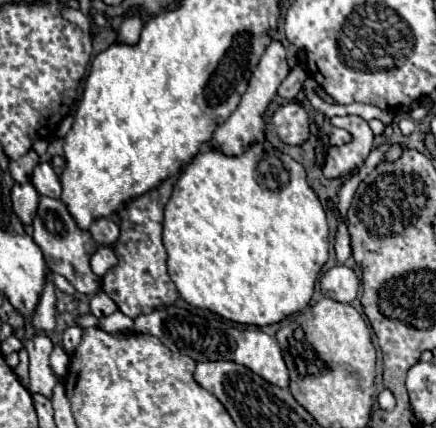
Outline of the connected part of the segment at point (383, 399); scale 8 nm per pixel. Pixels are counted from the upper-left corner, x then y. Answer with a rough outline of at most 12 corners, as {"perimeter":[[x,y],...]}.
{"perimeter":[[389,389],[379,391],[377,403],[381,409],[391,411],[395,397]]}

